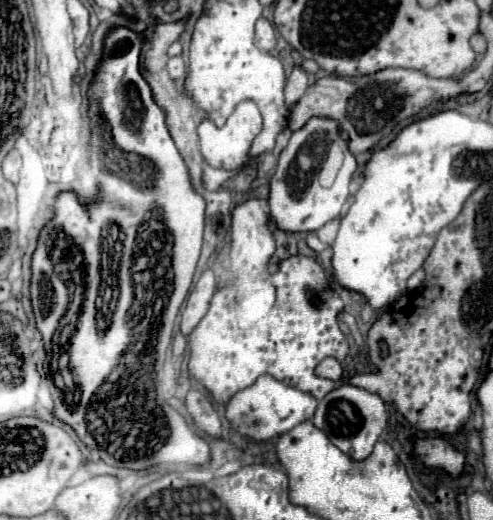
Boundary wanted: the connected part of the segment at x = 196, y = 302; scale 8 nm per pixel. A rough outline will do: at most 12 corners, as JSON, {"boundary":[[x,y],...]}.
{"boundary":[[212,270],[200,276],[180,318],[190,334],[208,312],[216,290]]}

